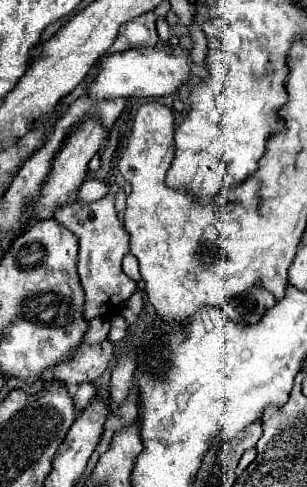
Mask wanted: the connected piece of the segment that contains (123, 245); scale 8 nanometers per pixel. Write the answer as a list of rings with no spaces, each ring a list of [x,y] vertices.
[[[107,194],[91,204],[73,202],[55,210],[53,220],[69,228],[79,238],[79,276],[85,290],[85,318],[109,314],[117,304],[127,300],[137,284],[121,270],[121,260],[129,252],[129,234],[121,226],[119,214],[115,210],[115,194]]]

